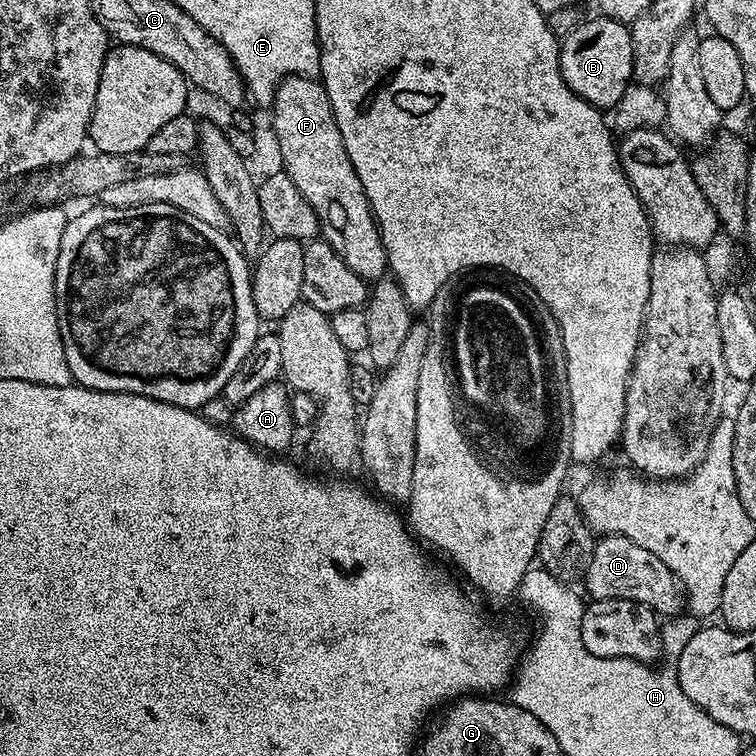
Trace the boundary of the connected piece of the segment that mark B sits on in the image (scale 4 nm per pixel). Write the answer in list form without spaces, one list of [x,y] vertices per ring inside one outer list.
[[[607,18],[599,19],[585,19],[584,23],[578,26],[578,30],[574,30],[574,34],[563,37],[560,45],[560,69],[562,78],[574,94],[578,94],[595,108],[612,110],[615,109],[628,85],[632,83],[632,33],[629,25],[619,24],[616,20]]]

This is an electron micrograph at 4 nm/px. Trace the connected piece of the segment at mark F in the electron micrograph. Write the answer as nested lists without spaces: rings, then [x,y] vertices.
[[[311,76],[286,77],[286,79],[280,81],[280,85],[276,88],[276,96],[272,99],[270,111],[272,111],[272,128],[276,131],[276,144],[280,147],[281,158],[284,159],[284,164],[282,164],[283,171],[287,172],[288,177],[294,182],[294,186],[298,186],[298,190],[304,195],[306,202],[310,202],[314,214],[320,220],[319,235],[327,244],[334,246],[334,250],[340,255],[342,262],[346,262],[346,266],[350,266],[350,270],[354,270],[354,274],[361,276],[365,282],[375,282],[385,279],[386,271],[389,269],[388,255],[384,252],[384,243],[380,237],[380,227],[376,225],[372,207],[366,198],[366,190],[362,190],[362,182],[350,162],[350,154],[346,154],[346,146],[342,142],[342,130],[338,130],[338,122],[334,118],[334,110],[330,106],[330,98],[326,94],[323,83]]]

